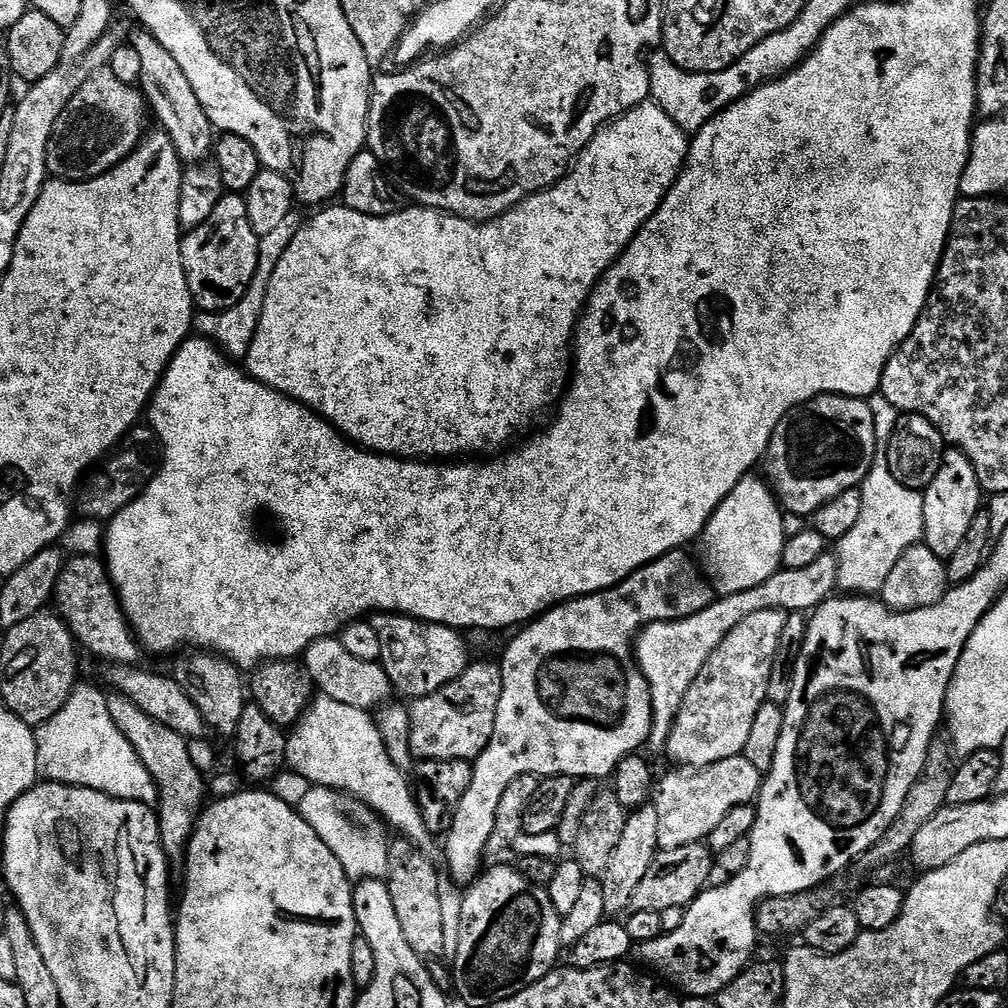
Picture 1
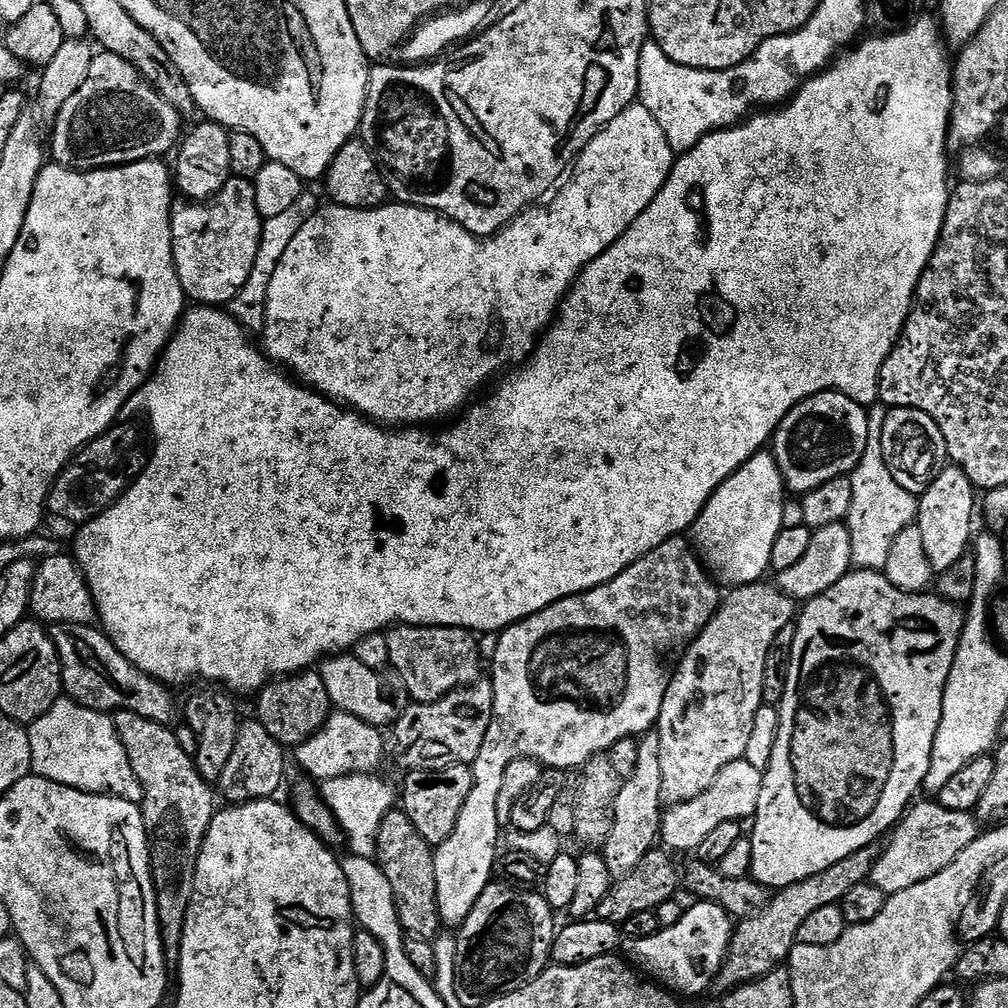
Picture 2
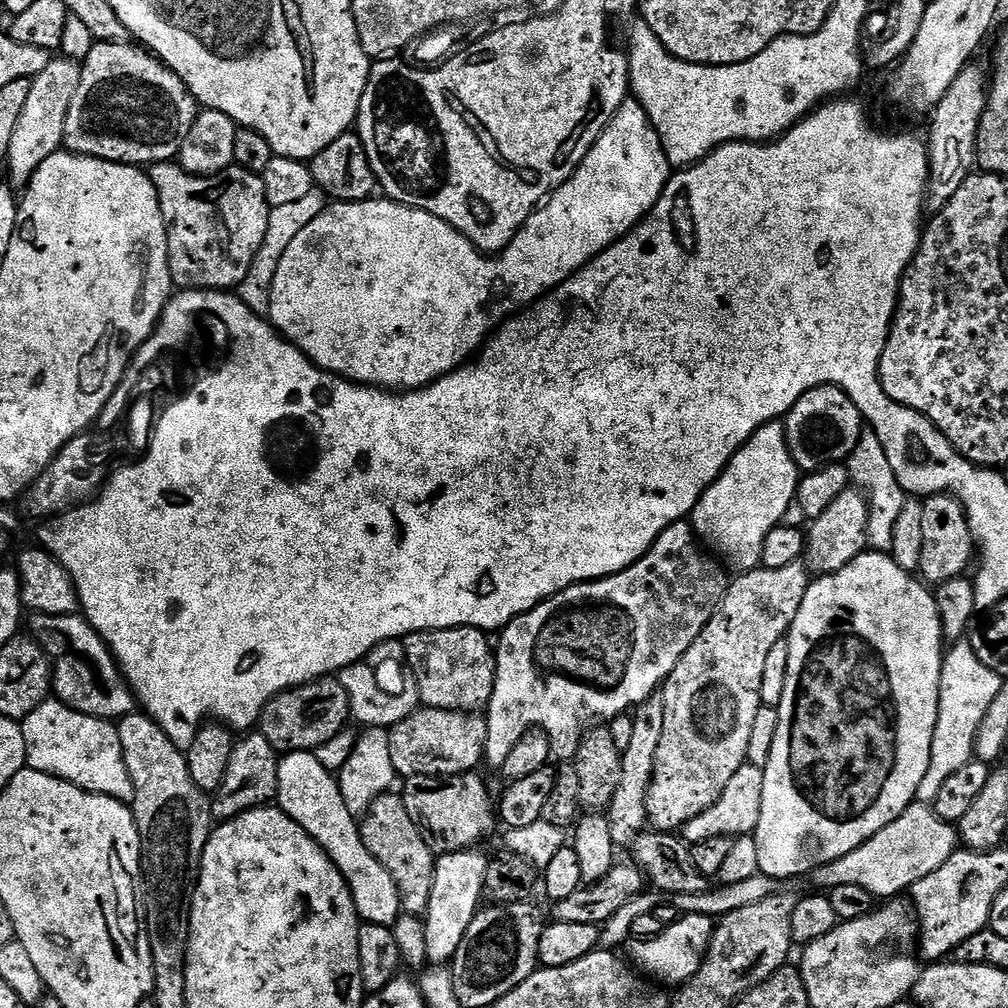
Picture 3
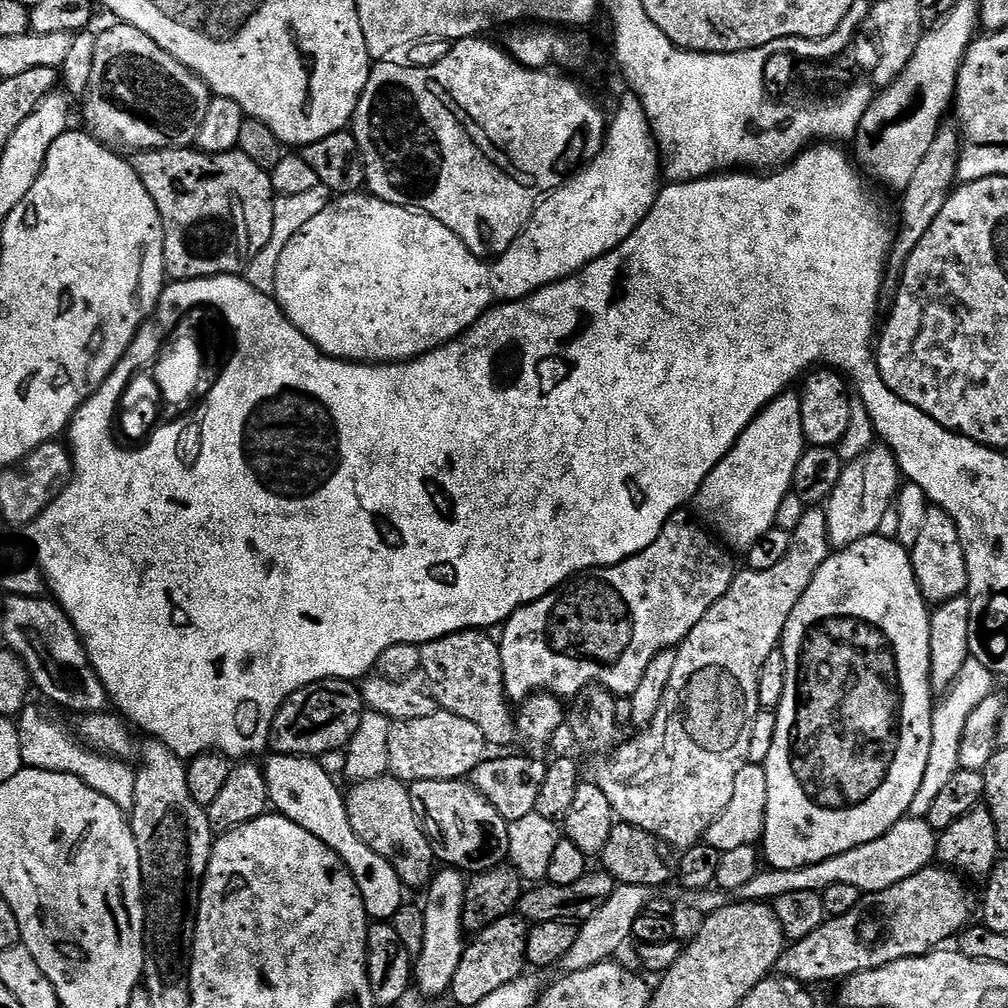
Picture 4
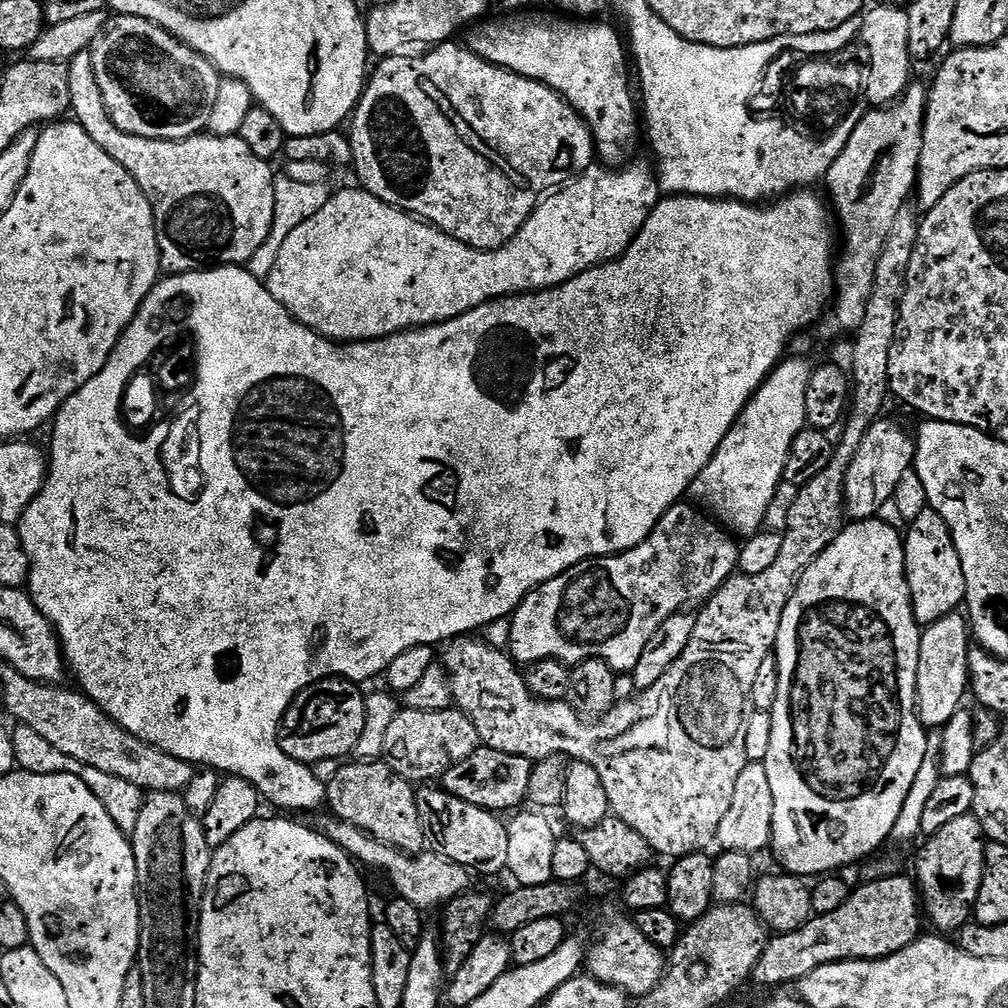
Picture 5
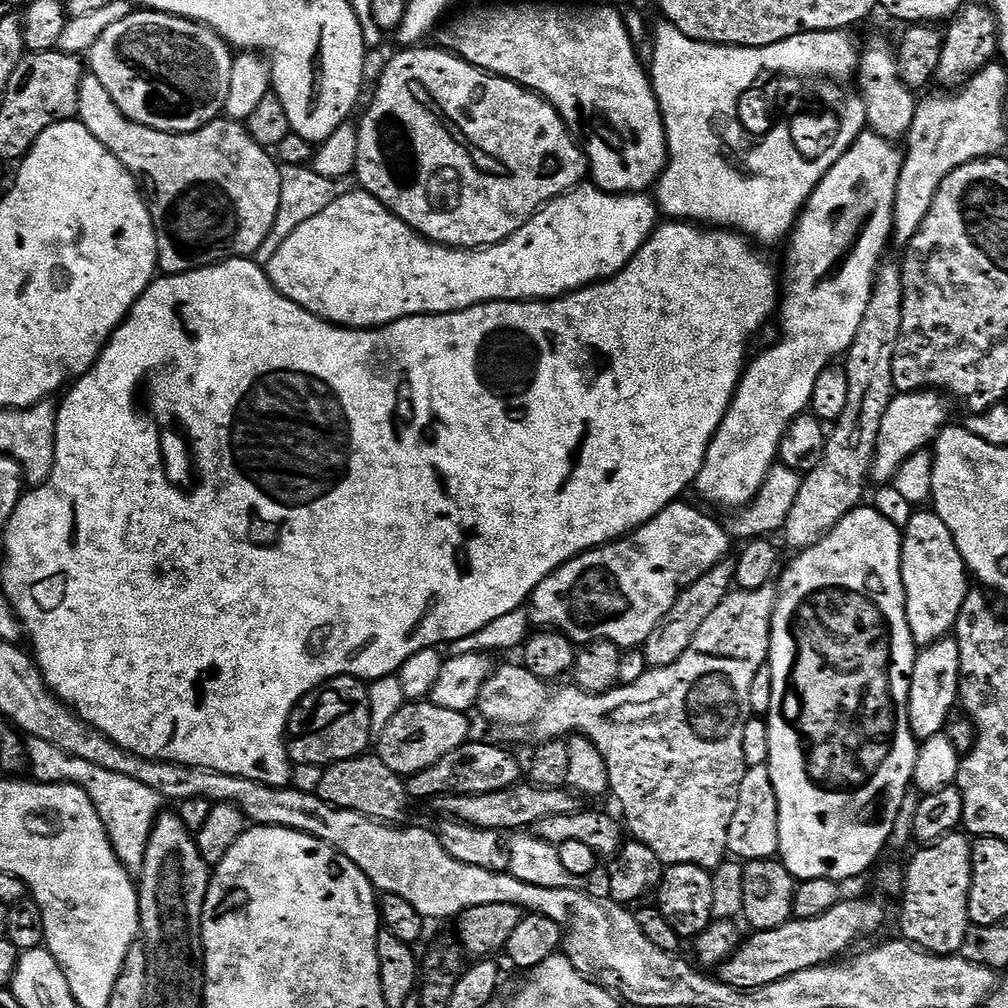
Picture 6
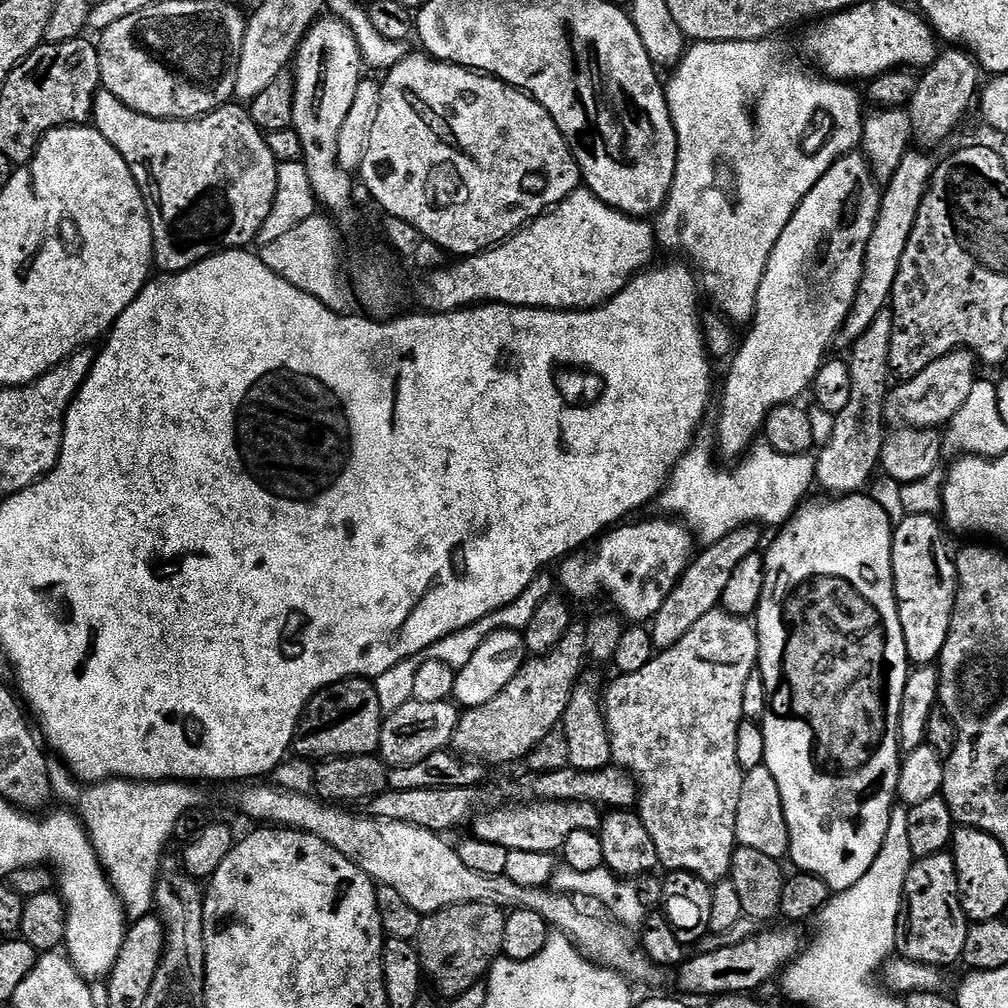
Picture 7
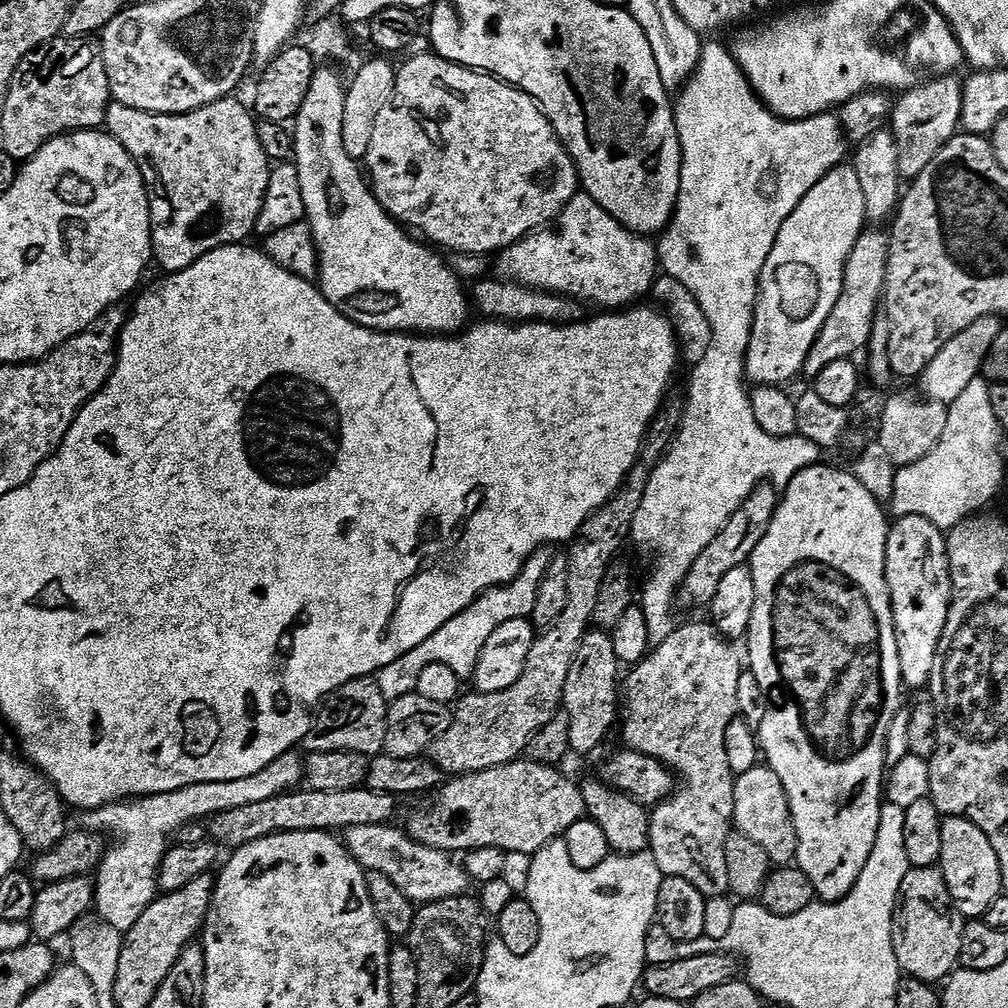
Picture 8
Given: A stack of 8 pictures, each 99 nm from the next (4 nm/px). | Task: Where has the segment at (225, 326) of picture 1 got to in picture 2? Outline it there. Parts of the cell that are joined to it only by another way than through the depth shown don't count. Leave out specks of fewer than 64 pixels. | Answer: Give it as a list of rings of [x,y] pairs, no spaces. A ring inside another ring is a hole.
[[[306,190],[299,198],[288,207],[283,214],[278,214],[275,218],[264,221],[262,238],[258,242],[258,258],[254,258],[254,270],[250,270],[250,278],[246,278],[246,286],[235,295],[228,305],[228,313],[235,318],[243,327],[251,333],[261,333],[264,329],[266,314],[266,302],[268,301],[270,281],[274,278],[274,270],[278,270],[278,262],[282,262],[282,254],[294,242],[294,237],[302,226],[318,210],[318,203],[311,196],[311,191]]]

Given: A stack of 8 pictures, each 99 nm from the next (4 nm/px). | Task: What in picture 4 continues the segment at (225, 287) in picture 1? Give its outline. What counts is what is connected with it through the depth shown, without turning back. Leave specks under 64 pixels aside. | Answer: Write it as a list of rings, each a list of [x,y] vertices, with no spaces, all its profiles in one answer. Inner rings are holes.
[[[195,147],[190,148],[152,148],[148,152],[137,152],[131,157],[132,169],[142,178],[142,186],[146,186],[146,194],[154,198],[154,206],[158,206],[158,214],[162,218],[162,230],[164,231],[164,274],[169,281],[197,280],[198,278],[210,278],[211,276],[238,276],[247,273],[249,262],[260,253],[262,246],[270,242],[270,230],[274,230],[274,202],[276,196],[272,190],[272,177],[262,166],[250,162],[246,154],[238,150],[223,152],[222,154],[210,154],[202,152]]]

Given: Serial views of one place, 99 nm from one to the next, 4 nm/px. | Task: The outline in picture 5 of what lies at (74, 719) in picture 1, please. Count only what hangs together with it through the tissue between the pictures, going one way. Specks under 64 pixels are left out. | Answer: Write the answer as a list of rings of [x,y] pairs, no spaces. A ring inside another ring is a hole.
[[[16,724],[11,729],[11,733],[12,749],[16,759],[16,768],[19,771],[30,774],[74,774],[78,778],[82,778],[82,782],[86,782],[86,786],[90,786],[90,790],[98,798],[98,802],[102,802],[102,806],[106,806],[106,814],[110,814],[110,818],[114,818],[118,827],[125,834],[135,831],[138,826],[138,816],[142,814],[146,799],[146,793],[142,789],[138,786],[130,786],[130,782],[122,782],[122,778],[114,778],[114,774],[102,774],[102,770],[94,770],[94,766],[82,766],[82,762],[76,761],[75,758],[66,758],[66,754],[54,750],[54,746],[50,746],[50,742],[46,742],[46,738],[34,734],[34,730],[30,730],[30,726]]]

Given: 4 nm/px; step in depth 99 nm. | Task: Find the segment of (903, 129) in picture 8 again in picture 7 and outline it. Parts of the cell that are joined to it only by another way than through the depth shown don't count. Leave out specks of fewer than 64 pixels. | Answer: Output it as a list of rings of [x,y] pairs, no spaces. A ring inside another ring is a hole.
[[[952,46],[949,52],[941,51],[936,60],[923,69],[919,77],[920,85],[914,90],[914,98],[906,111],[912,119],[912,134],[917,141],[924,144],[940,144],[960,123],[968,112],[968,107],[973,107],[978,93],[982,88],[982,69],[977,64],[971,52]]]

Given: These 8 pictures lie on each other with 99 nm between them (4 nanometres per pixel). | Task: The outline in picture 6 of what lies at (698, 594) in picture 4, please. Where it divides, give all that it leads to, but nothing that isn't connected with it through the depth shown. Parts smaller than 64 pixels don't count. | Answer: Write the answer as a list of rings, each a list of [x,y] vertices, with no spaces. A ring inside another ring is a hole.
[[[677,502],[666,506],[650,522],[638,526],[621,540],[591,548],[573,560],[568,560],[558,570],[544,579],[530,597],[530,620],[537,629],[560,632],[569,636],[573,644],[583,646],[591,640],[609,640],[622,650],[639,649],[654,634],[654,626],[674,606],[674,602],[702,574],[709,572],[715,564],[721,564],[729,555],[730,532],[712,516],[707,516],[692,504]]]

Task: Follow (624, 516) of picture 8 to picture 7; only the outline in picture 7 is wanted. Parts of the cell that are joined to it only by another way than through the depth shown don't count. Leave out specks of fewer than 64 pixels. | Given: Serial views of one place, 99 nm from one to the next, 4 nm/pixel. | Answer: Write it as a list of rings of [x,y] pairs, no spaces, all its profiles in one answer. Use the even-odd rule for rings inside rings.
[[[573,622],[566,638],[562,638],[562,642],[545,656],[532,656],[498,698],[486,702],[486,706],[461,711],[460,725],[456,728],[451,747],[459,755],[479,760],[485,766],[523,761],[528,752],[546,738],[546,734],[557,731],[587,660],[586,627],[583,623]]]

